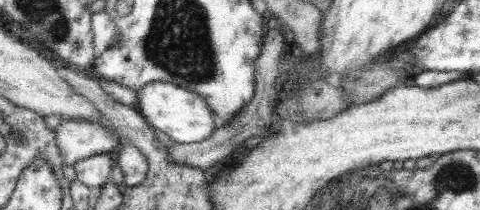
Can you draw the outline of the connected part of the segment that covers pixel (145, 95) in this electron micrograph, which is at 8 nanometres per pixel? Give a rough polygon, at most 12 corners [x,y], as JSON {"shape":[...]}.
{"shape":[[155,81],[136,111],[173,144],[203,141],[216,121],[202,97]]}

